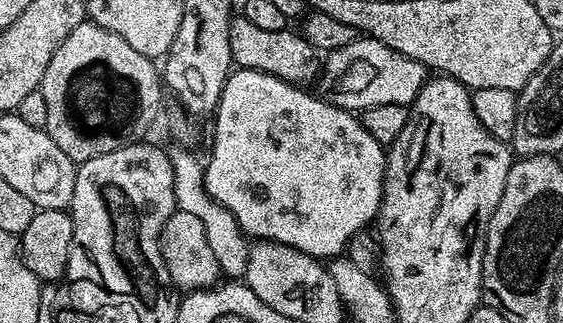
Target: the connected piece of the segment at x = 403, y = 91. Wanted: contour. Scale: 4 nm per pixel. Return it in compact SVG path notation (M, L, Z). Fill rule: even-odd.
M364 36L348 43L348 47L325 54L320 65L321 96L336 107L351 111L384 107L384 103L409 107L427 80L426 66L416 63L416 59L408 59L408 55L400 55L400 51L392 51L392 47Z

